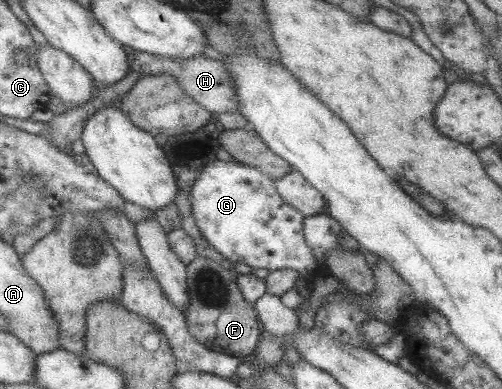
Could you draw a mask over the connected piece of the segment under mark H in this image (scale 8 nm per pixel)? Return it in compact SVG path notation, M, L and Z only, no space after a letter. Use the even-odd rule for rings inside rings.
M133 51L133 54L134 60L132 61L132 70L134 72L141 73L144 76L162 73L171 75L180 86L180 89L188 97L191 97L198 105L201 105L206 111L214 115L229 111L237 111L237 109L235 109L237 106L237 99L233 83L221 61L205 57L202 54L179 60L138 51Z

